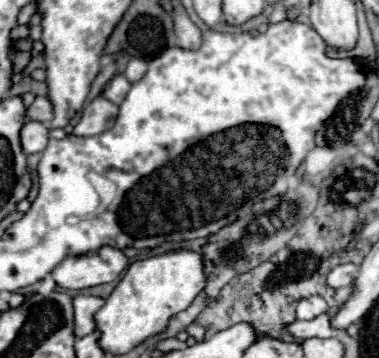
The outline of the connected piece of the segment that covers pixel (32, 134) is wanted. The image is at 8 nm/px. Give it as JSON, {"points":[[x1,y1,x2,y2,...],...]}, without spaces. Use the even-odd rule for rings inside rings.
{"points":[[31,120,23,126,21,146,23,146,25,154,43,152,43,148,47,148,47,144,49,144,49,126,47,124,39,124,39,122]]}

